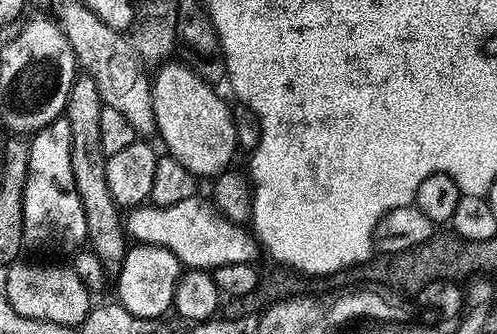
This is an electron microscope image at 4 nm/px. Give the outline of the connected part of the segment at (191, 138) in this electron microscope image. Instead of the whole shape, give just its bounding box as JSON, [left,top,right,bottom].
[150,62,239,178]

